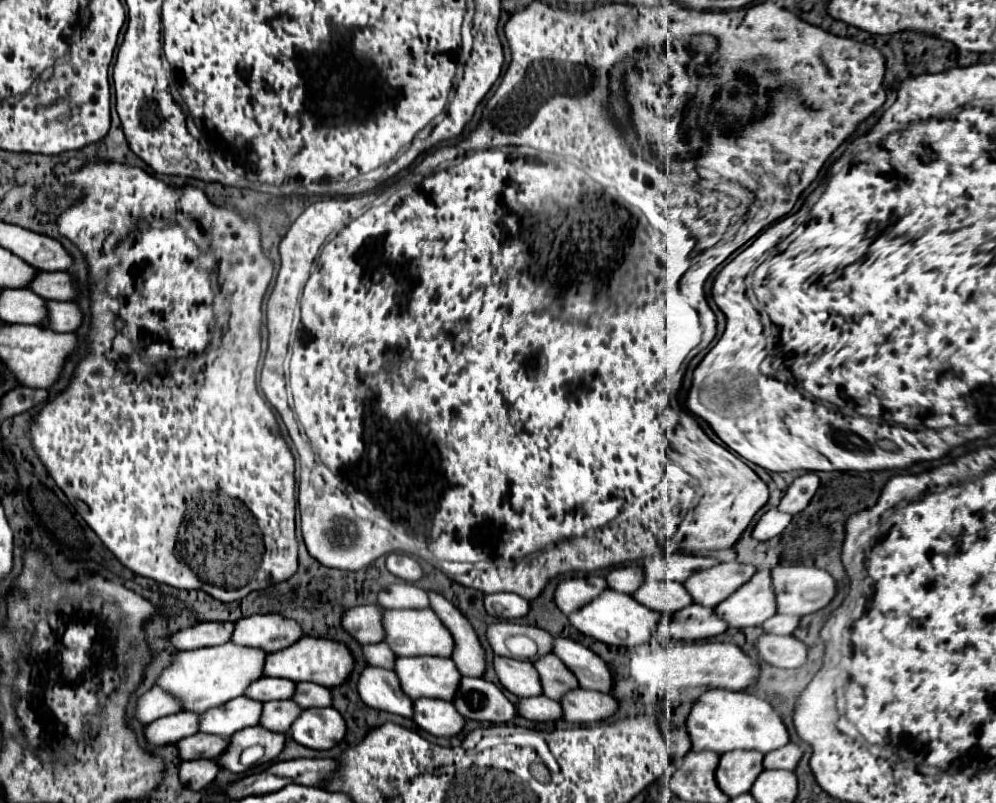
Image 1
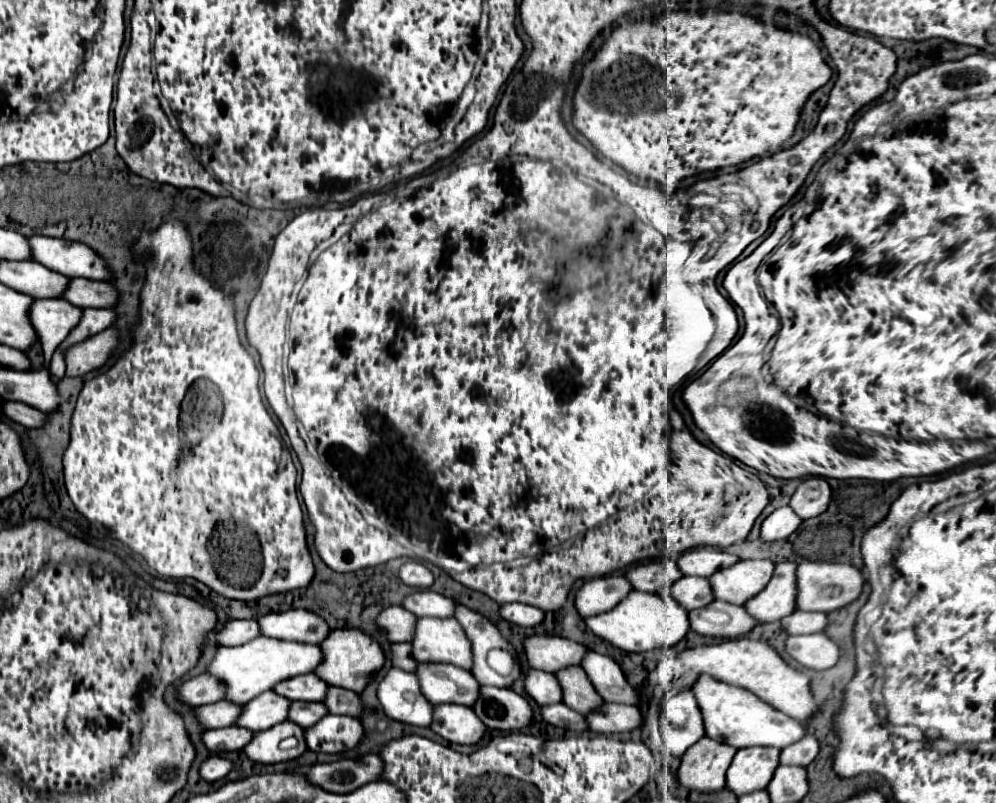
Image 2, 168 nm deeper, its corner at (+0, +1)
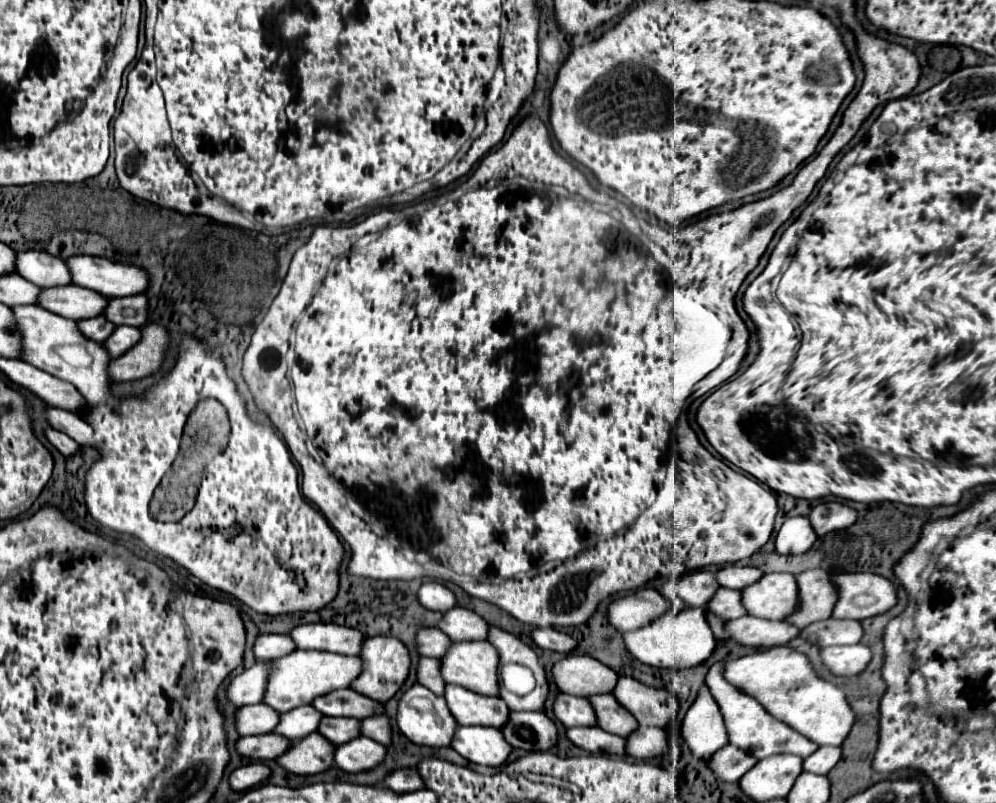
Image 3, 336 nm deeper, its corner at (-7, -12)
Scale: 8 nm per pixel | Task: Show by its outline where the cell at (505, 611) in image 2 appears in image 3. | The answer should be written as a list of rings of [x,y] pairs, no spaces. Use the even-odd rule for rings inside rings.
[[[540,627],[534,629],[532,633],[534,643],[542,649],[550,649],[550,651],[558,651],[558,653],[570,653],[578,647],[578,641],[554,627]]]

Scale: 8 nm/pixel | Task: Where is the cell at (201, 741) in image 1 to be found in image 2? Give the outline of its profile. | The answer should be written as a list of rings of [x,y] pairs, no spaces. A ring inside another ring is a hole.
[[[229,726],[229,728],[219,728],[219,730],[205,730],[201,736],[201,742],[211,754],[219,754],[219,752],[241,750],[251,740],[251,736],[253,732],[249,730]]]

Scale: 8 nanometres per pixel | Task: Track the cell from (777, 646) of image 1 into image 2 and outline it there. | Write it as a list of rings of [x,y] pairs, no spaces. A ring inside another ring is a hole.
[[[825,634],[789,636],[785,642],[785,652],[809,670],[831,668],[839,658],[839,646]]]

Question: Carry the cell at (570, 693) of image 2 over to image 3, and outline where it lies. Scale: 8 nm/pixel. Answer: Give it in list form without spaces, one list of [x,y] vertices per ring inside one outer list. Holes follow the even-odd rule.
[[[594,695],[594,697],[590,697],[590,703],[594,705],[600,729],[620,735],[620,737],[636,731],[636,727],[638,727],[636,717],[632,717],[632,713],[626,711],[616,701],[614,695]]]

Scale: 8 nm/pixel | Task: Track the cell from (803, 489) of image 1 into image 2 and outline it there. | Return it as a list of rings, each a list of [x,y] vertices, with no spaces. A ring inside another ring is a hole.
[[[807,478],[799,484],[789,506],[799,518],[807,520],[807,518],[819,516],[827,508],[829,500],[831,500],[831,488],[829,488],[827,480],[825,478]]]

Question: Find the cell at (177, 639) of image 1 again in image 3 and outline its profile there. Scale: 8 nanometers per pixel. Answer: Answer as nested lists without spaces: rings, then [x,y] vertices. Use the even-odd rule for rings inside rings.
[[[260,635],[254,643],[254,653],[256,659],[268,661],[268,659],[278,659],[296,649],[296,643],[292,643],[290,635]]]

